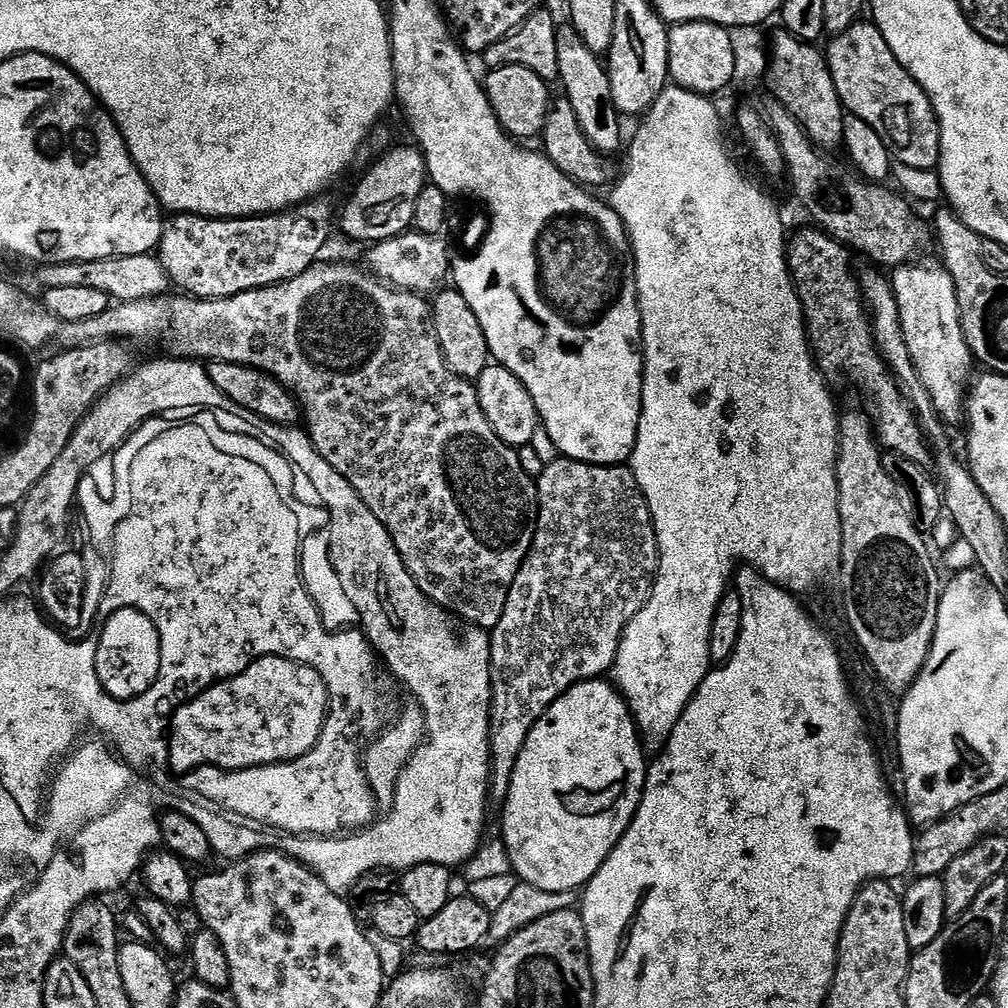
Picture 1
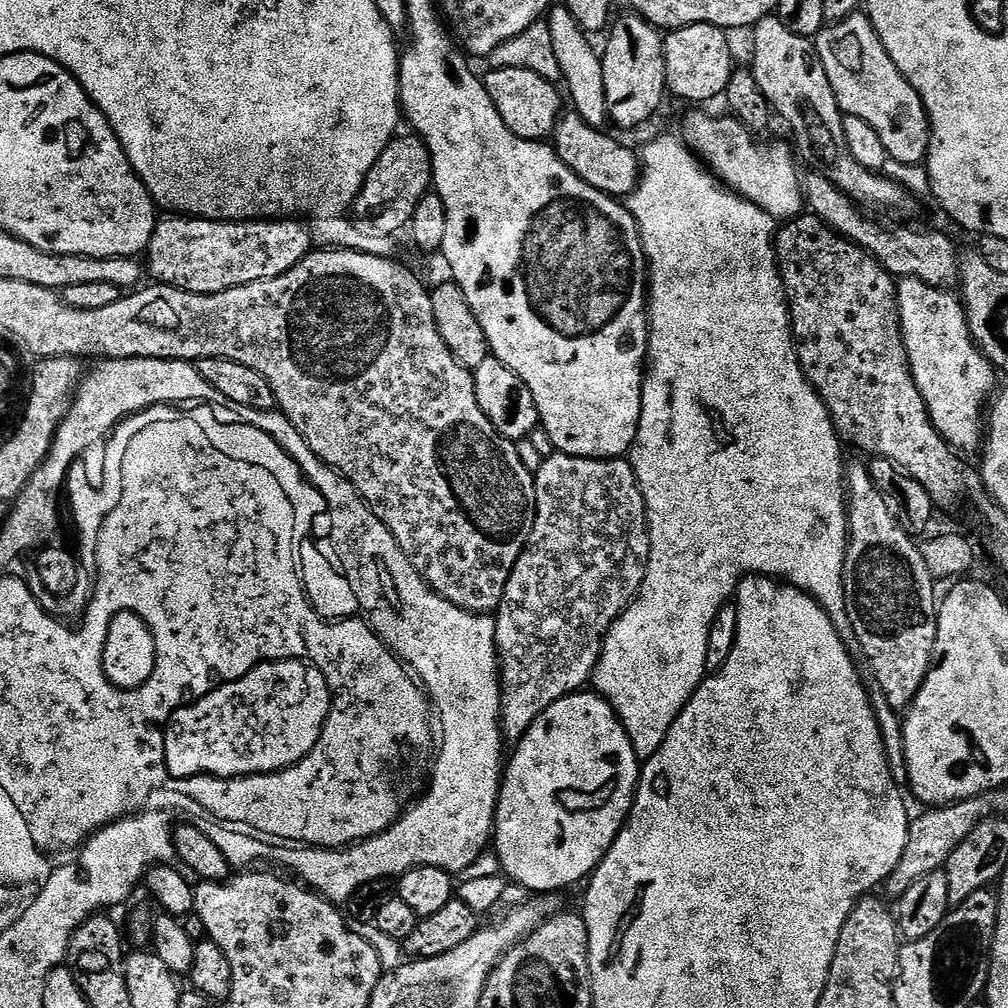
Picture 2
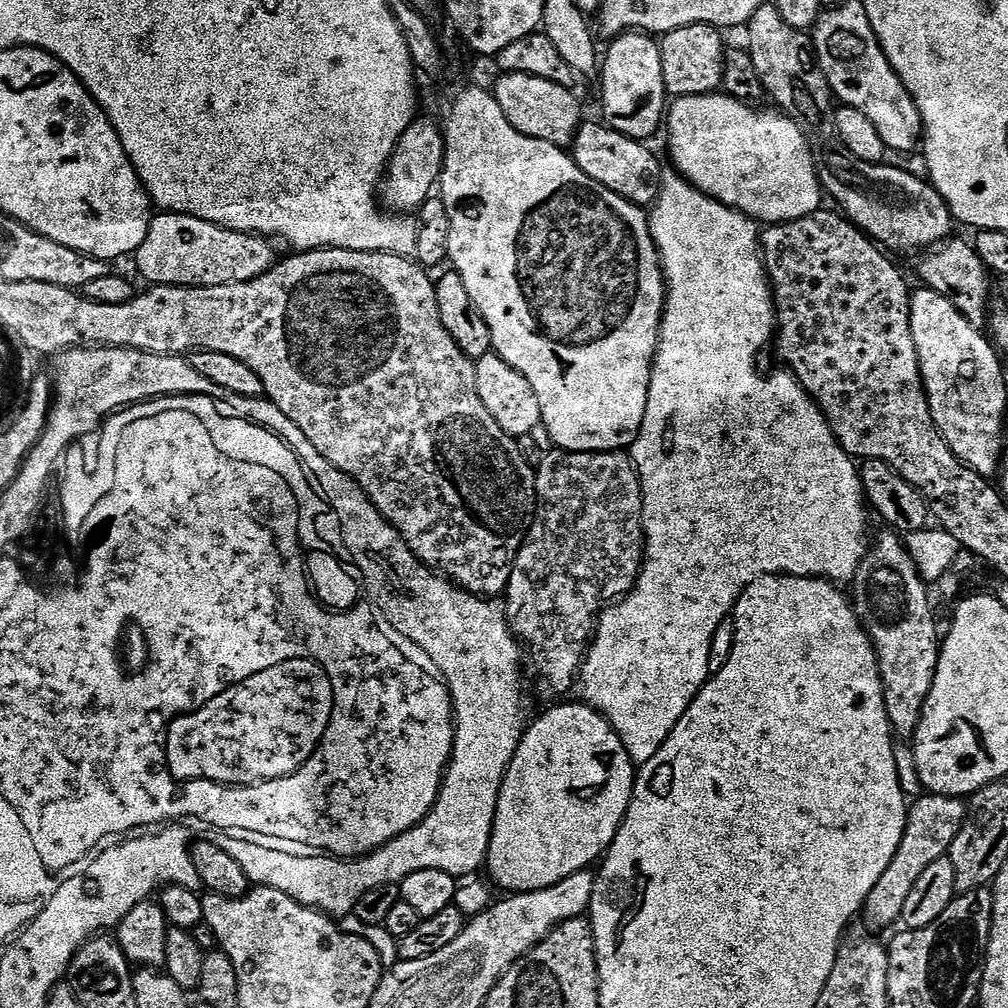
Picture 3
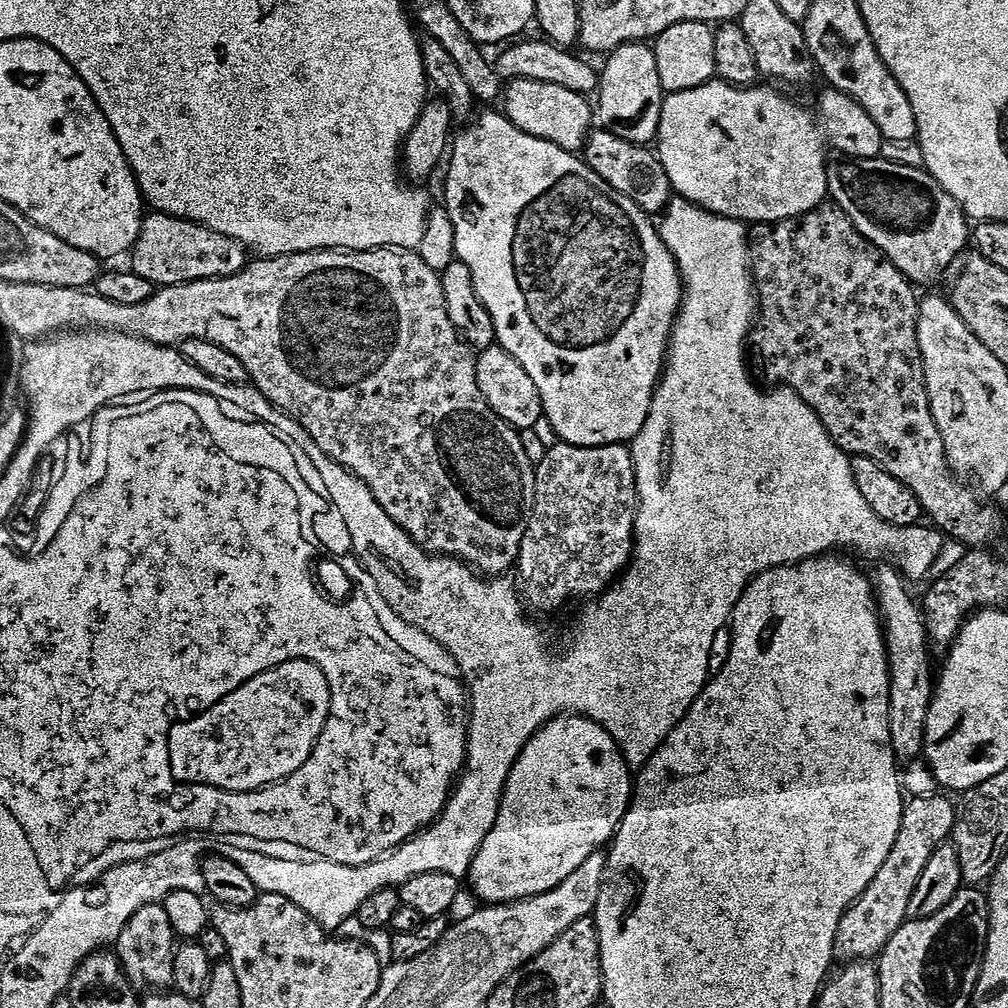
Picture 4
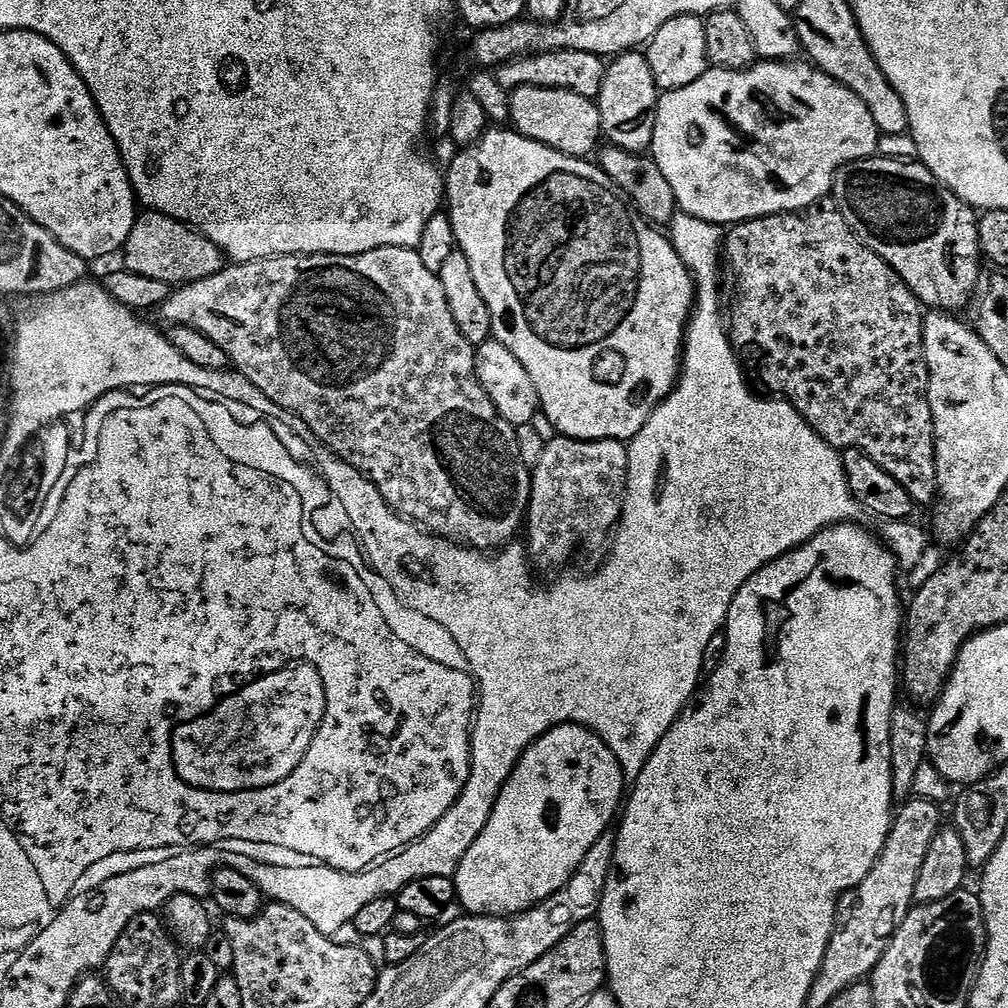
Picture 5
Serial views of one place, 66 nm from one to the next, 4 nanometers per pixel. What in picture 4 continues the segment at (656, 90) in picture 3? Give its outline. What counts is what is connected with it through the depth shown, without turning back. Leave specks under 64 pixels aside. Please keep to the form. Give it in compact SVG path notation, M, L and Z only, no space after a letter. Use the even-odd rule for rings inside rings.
M644 42L624 44L605 60L608 61L604 64L604 72L602 68L599 73L599 127L610 134L618 134L618 138L626 138L626 142L651 145L660 134L660 119L666 95L658 78L655 51Z

